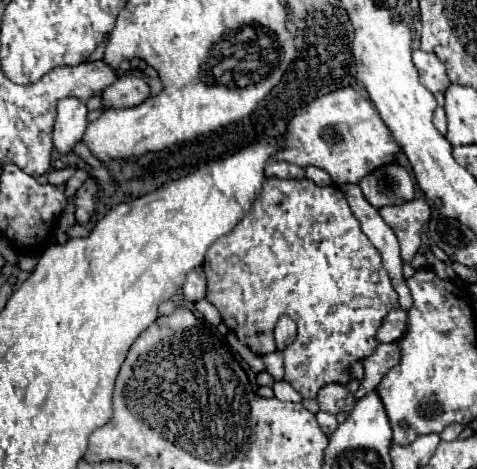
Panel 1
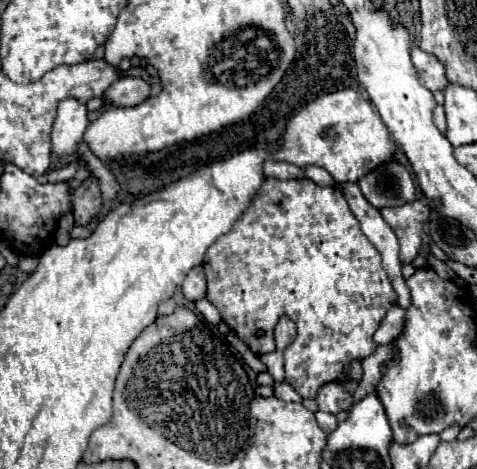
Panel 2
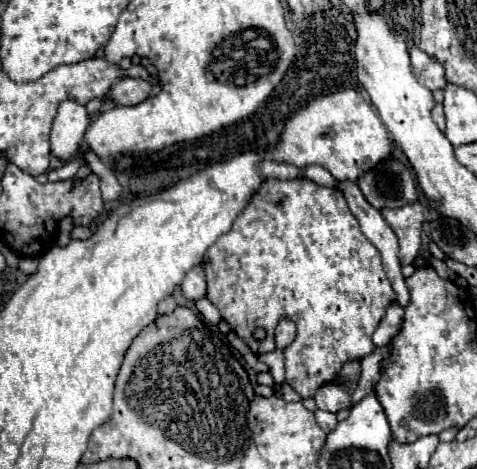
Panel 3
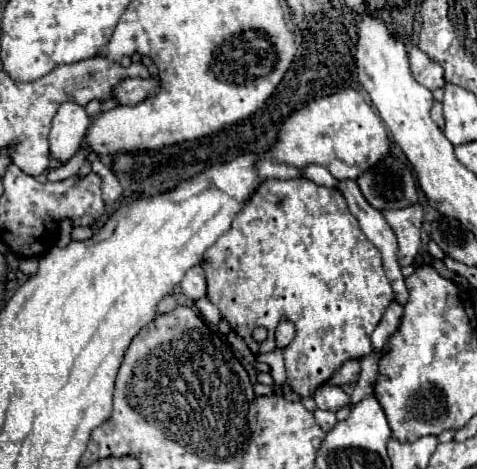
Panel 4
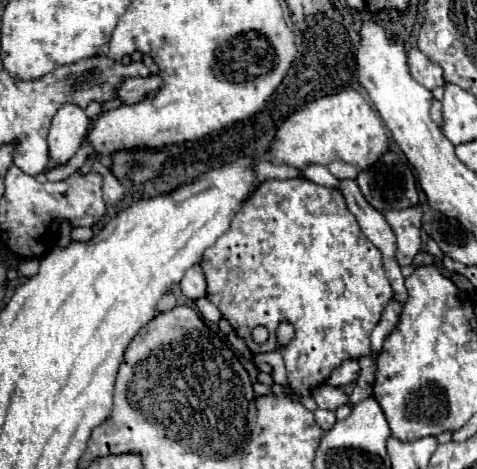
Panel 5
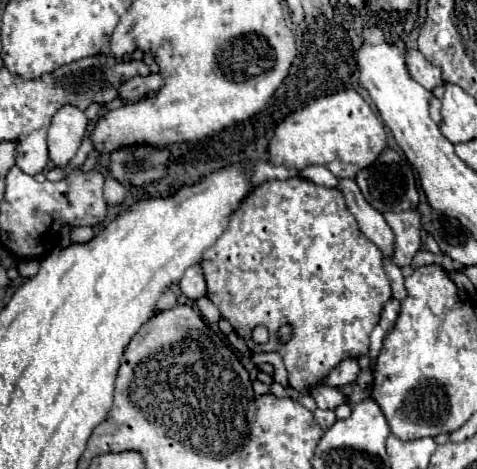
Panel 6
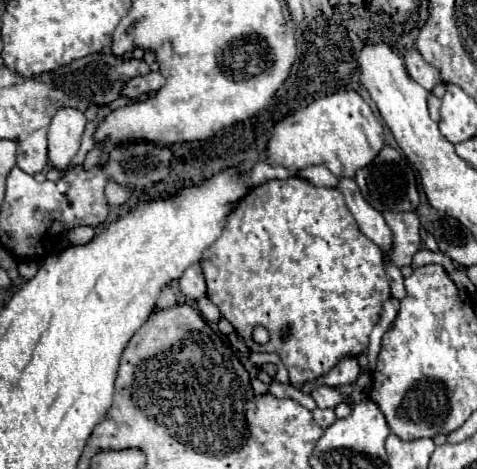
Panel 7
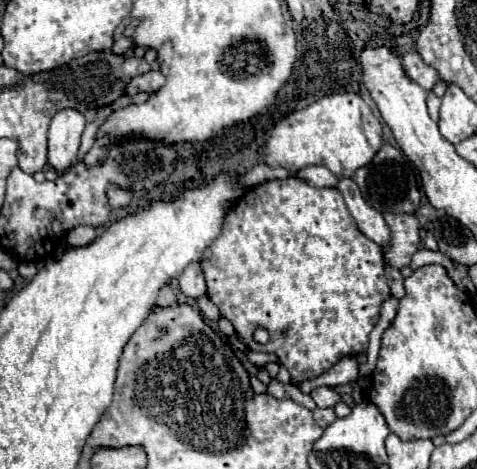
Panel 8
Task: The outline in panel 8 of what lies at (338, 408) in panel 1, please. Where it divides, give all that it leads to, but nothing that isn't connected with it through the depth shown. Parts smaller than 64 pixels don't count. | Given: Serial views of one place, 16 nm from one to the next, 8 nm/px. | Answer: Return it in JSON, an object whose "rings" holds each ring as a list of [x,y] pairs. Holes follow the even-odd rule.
{"rings":[[[320,386],[320,388],[314,388],[310,392],[310,396],[314,398],[314,402],[318,404],[318,408],[334,408],[338,402],[342,402],[342,396],[330,388],[330,386]]]}

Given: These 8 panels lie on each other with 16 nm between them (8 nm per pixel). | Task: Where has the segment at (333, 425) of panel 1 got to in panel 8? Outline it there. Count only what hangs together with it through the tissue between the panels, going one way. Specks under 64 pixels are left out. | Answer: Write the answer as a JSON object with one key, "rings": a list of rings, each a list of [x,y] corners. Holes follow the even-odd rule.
{"rings":[[[316,408],[314,420],[320,428],[328,428],[328,424],[332,424],[332,420],[336,420],[336,414],[334,414],[332,408]]]}

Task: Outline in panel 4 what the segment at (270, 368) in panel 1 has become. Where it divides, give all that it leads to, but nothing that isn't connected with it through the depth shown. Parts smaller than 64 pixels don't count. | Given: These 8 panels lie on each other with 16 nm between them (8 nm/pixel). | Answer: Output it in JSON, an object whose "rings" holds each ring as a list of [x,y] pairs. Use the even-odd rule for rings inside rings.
{"rings":[[[268,352],[268,354],[256,354],[258,362],[266,362],[270,366],[270,374],[276,384],[286,384],[286,372],[284,372],[284,358],[280,352]]]}

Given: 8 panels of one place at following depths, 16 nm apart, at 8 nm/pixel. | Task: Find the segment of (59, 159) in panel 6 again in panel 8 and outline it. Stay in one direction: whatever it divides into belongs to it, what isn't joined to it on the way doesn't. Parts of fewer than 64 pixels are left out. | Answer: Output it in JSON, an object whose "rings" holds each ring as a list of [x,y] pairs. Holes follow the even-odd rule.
{"rings":[[[74,108],[60,110],[48,130],[48,162],[58,172],[66,172],[80,148],[80,136],[84,132],[86,118]]]}

